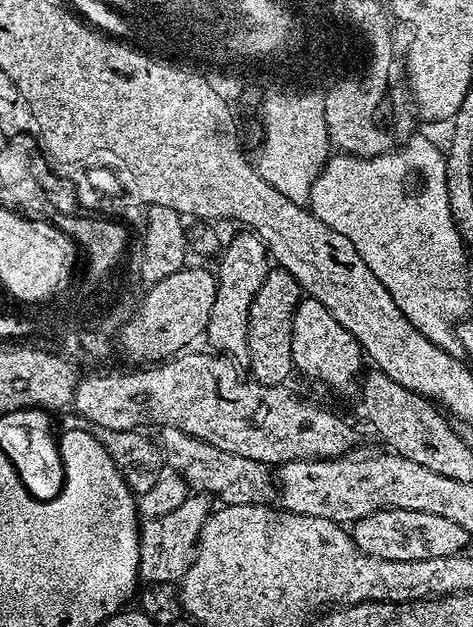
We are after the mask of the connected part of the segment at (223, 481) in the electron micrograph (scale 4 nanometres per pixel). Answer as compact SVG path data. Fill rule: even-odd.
M165 427L161 434L163 436L160 442L167 467L181 474L193 491L216 500L218 498L223 505L229 506L241 506L242 504L261 506L275 501L278 488L271 467L260 461L247 459L246 456L238 456L237 453L214 448L210 443L191 437L180 429Z

